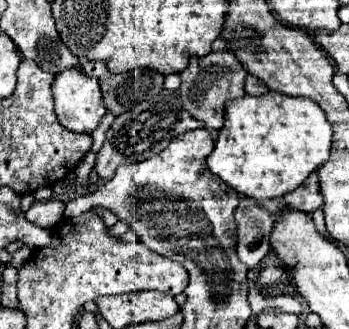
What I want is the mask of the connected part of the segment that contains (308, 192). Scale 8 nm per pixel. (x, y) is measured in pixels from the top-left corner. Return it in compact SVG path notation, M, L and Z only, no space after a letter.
M312 172L308 180L304 180L294 192L288 192L284 196L284 202L292 206L294 210L302 212L314 212L316 208L322 206L322 194L318 188L318 174Z

